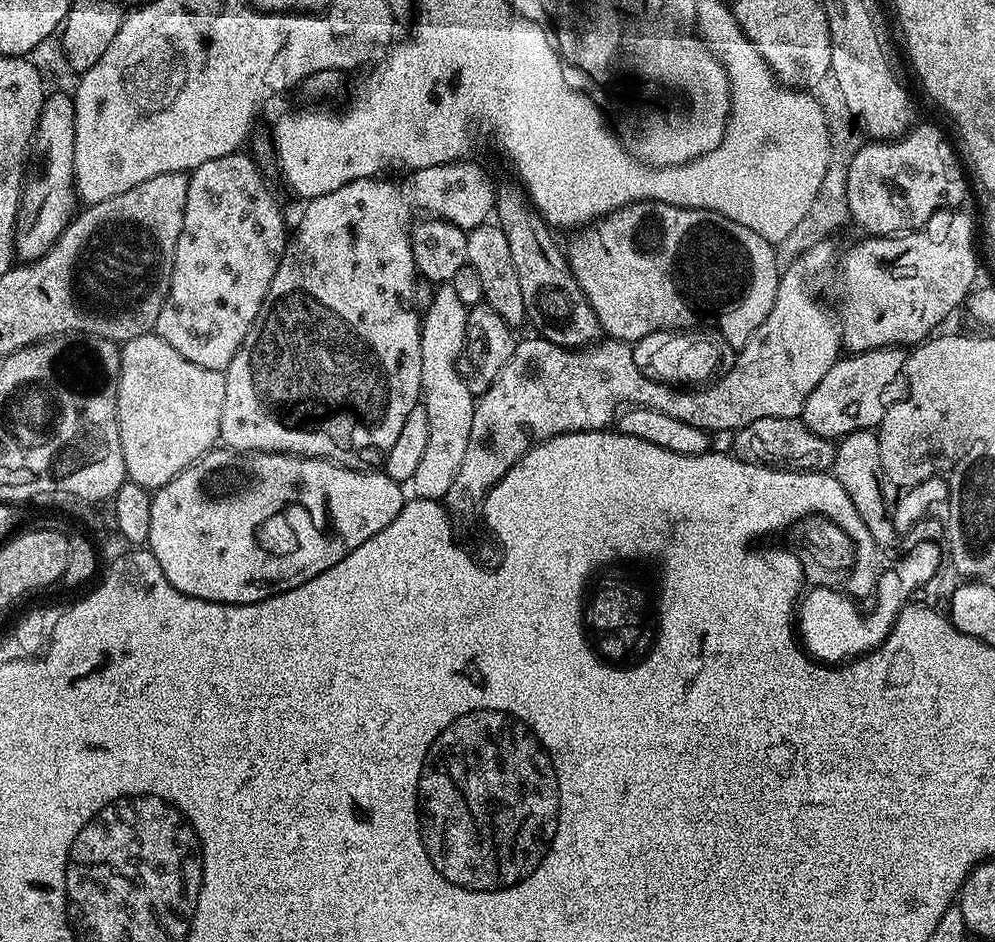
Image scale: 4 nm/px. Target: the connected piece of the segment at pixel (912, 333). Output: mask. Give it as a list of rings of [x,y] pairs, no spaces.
[[[964,210],[953,211],[951,213],[951,215],[949,215],[949,216],[952,216],[952,215],[953,216],[950,217],[949,220],[946,221],[945,224],[942,225],[941,228],[938,229],[937,232],[933,234],[933,236],[931,236],[931,234],[928,233],[928,230],[917,230],[914,232],[905,232],[903,234],[897,234],[894,236],[868,236],[867,238],[860,238],[860,239],[864,239],[864,240],[858,241],[857,244],[853,246],[853,248],[848,248],[845,250],[845,252],[843,249],[842,255],[839,257],[839,260],[838,260],[838,268],[839,268],[839,264],[840,264],[840,312],[839,312],[839,308],[838,308],[838,327],[842,333],[843,347],[845,349],[847,349],[847,351],[849,353],[865,352],[866,350],[874,350],[875,348],[895,348],[897,346],[915,346],[915,345],[929,339],[929,337],[931,337],[933,335],[933,333],[935,333],[937,331],[937,329],[939,329],[936,327],[938,327],[939,324],[942,323],[943,320],[946,319],[947,316],[950,315],[951,312],[954,311],[956,307],[958,307],[958,309],[959,309],[961,307],[961,305],[963,305],[965,303],[965,300],[969,296],[969,293],[973,291],[974,285],[976,284],[974,282],[976,280],[976,252],[977,252],[977,256],[978,256],[978,244],[977,244],[977,241],[976,241],[976,244],[974,241],[972,241],[972,220],[971,220],[971,218],[968,217],[966,213],[960,212],[960,211],[964,211]]]

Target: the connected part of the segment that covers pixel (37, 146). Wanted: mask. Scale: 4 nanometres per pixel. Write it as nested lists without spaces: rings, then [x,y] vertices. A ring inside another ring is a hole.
[[[64,92],[47,97],[32,135],[30,159],[26,164],[24,189],[20,191],[20,216],[16,219],[16,255],[20,262],[37,260],[58,242],[77,211],[74,172],[74,99]],[[73,211],[73,212],[72,212]],[[44,212],[44,220],[40,215]]]

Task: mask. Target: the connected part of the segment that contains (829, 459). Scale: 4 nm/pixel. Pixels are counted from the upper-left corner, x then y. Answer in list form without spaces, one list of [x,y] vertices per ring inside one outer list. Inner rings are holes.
[[[799,417],[760,418],[737,429],[735,436],[732,452],[744,463],[791,471],[827,471],[831,469],[834,460],[835,443],[813,434]]]

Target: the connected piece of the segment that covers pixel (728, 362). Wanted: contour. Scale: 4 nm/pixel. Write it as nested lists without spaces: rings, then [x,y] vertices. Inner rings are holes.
[[[715,330],[655,332],[632,344],[634,366],[657,384],[707,386],[717,384],[732,369],[737,349],[731,348]]]

